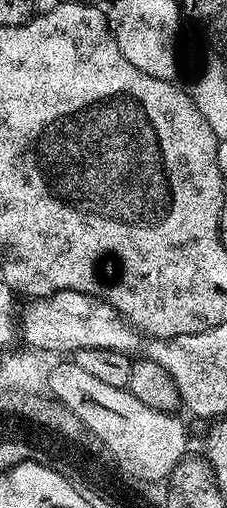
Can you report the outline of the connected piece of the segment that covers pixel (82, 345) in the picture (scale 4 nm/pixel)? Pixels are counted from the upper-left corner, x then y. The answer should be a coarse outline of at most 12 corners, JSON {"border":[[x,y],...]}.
{"border":[[55,291],[22,312],[33,348],[132,354],[142,338],[108,301]]}

